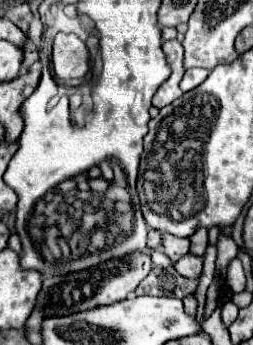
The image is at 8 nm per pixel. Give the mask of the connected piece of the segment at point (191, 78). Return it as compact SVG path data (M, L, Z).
M197 67L195 69L187 69L183 79L181 79L181 89L183 91L195 89L197 85L201 85L207 79L207 75L209 75L209 71L203 71L203 69L197 69Z

